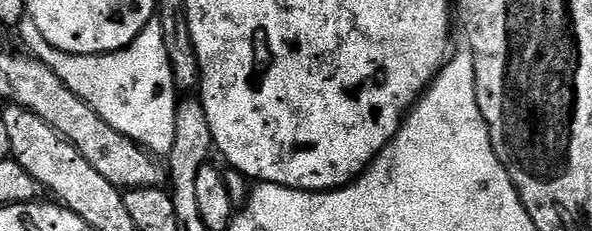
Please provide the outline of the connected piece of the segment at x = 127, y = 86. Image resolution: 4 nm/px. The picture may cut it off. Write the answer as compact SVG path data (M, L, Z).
M29 16L22 19L16 27L16 33L33 57L38 58L45 66L52 68L60 80L80 100L92 107L105 122L112 124L116 132L128 136L137 142L151 155L169 155L172 139L176 136L176 87L172 68L168 60L168 48L164 48L164 32L160 32L160 24L156 20L143 28L140 36L132 40L122 50L111 54L69 54L60 52L44 36L40 36L40 28Z

